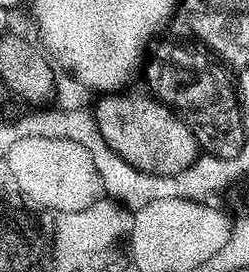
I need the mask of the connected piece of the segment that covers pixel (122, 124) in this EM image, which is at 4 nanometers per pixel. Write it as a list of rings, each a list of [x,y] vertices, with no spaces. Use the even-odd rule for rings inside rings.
[[[111,91],[96,103],[93,116],[101,131],[101,139],[125,163],[145,171],[149,175],[176,177],[200,156],[201,150],[193,131],[189,131],[186,120],[176,110],[150,95],[134,97],[128,91]]]

